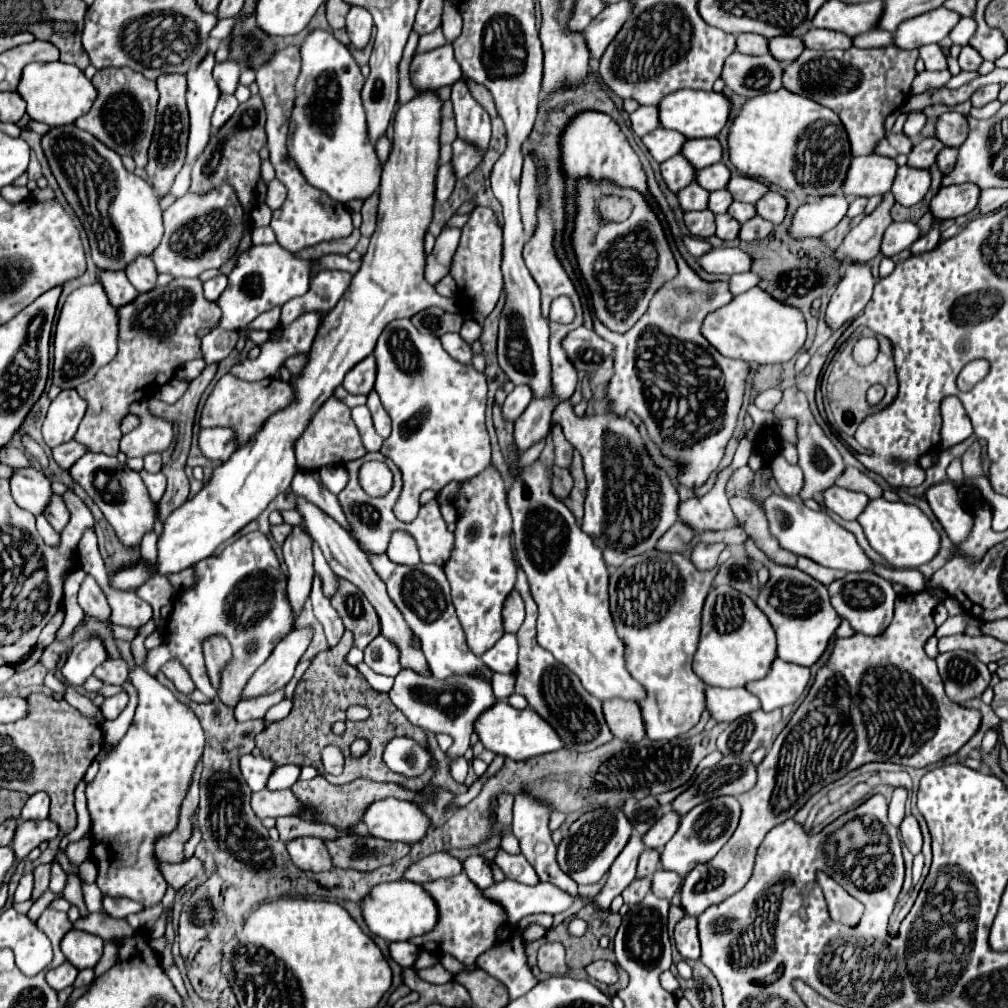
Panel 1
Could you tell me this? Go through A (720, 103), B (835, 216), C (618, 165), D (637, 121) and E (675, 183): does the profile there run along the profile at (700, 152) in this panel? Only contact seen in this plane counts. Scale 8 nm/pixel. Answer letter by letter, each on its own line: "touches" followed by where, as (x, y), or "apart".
A: touches (701, 138)
B: apart
C: apart
D: apart
E: touches (688, 161)

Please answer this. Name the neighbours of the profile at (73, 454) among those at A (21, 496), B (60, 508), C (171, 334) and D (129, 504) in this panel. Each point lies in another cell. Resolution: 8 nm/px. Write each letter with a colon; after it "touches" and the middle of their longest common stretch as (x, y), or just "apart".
A: apart
B: apart
C: touches (82, 443)
D: touches (77, 460)

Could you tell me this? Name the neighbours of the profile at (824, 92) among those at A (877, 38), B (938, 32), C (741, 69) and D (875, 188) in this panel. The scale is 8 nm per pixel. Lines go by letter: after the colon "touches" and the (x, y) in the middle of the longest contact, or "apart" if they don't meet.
A: touches (872, 47)
B: touches (903, 48)
C: touches (781, 75)
D: touches (862, 155)

